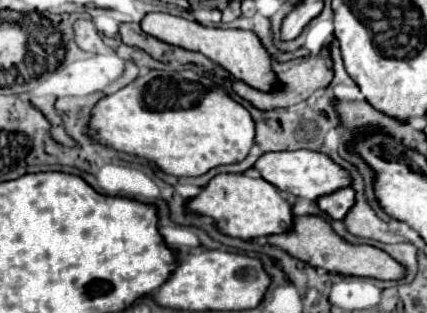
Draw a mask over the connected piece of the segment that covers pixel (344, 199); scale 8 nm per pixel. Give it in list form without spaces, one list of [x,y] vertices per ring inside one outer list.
[[[341,187],[329,195],[323,195],[323,197],[317,197],[315,199],[317,207],[327,213],[329,217],[333,219],[343,219],[347,215],[347,211],[353,207],[355,203],[355,195],[353,195],[353,189],[351,187]]]

